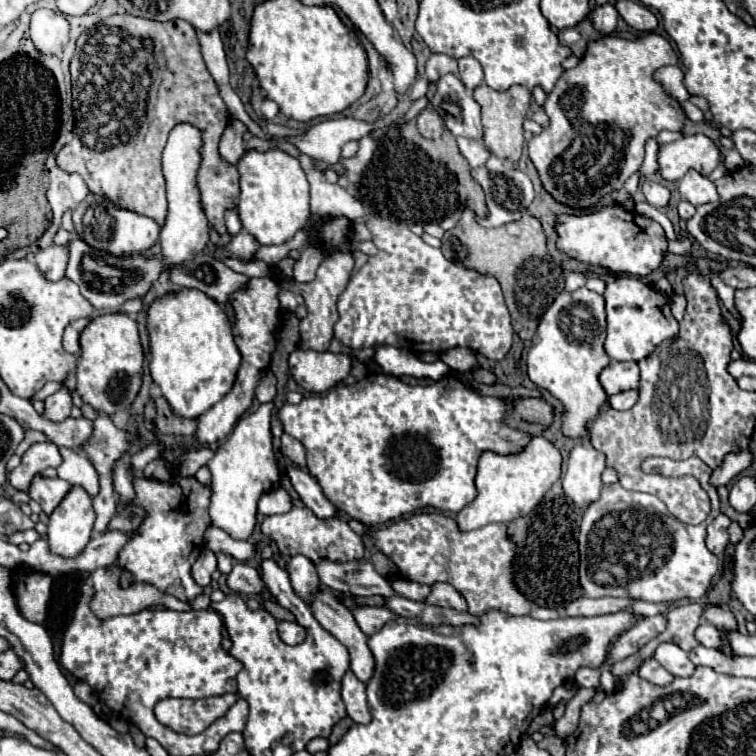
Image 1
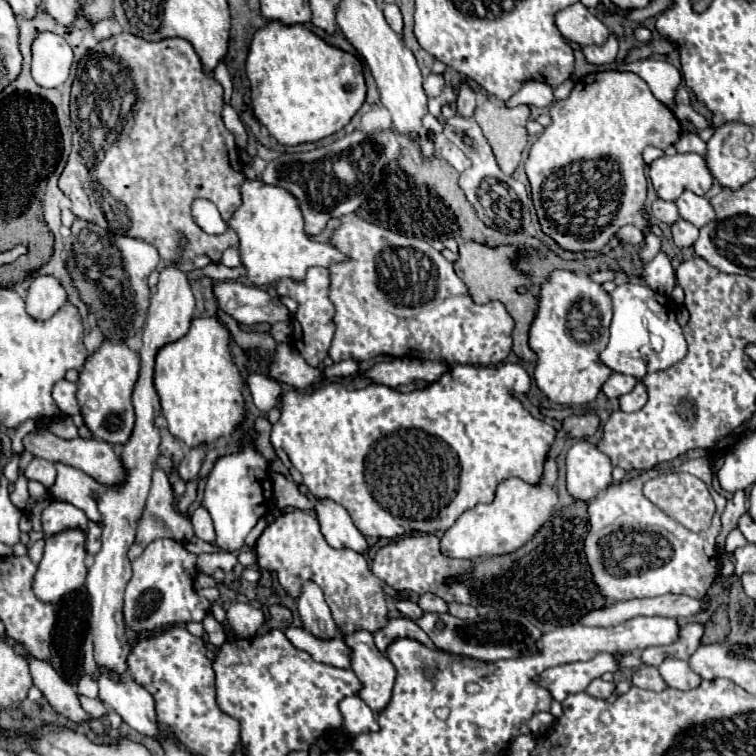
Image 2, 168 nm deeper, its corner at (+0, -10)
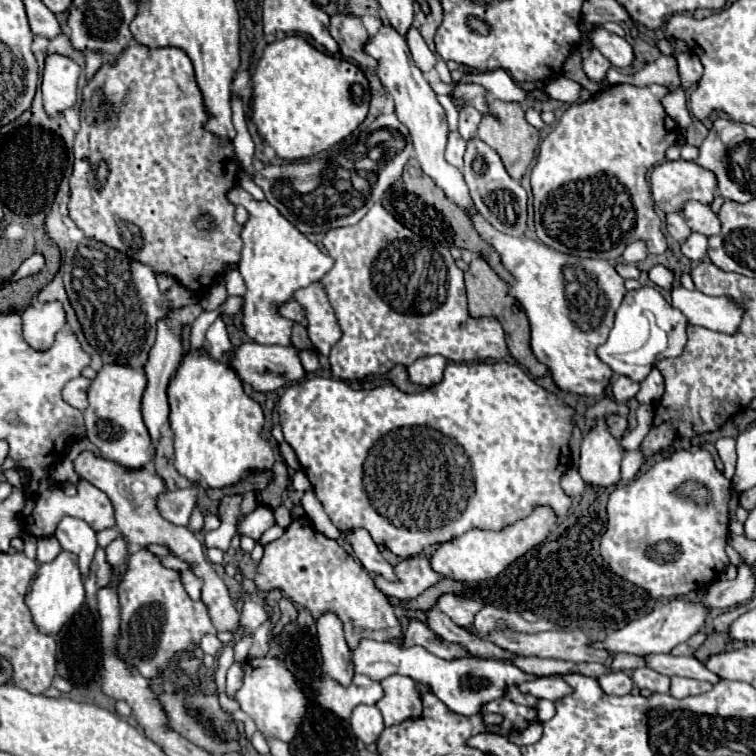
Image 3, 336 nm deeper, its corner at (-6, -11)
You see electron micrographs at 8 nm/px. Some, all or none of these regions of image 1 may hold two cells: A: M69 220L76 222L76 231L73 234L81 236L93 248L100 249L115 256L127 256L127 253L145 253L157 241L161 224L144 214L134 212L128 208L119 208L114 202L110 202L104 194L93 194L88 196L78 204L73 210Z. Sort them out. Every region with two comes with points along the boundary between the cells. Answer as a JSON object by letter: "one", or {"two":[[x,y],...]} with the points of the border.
{"A":"one"}

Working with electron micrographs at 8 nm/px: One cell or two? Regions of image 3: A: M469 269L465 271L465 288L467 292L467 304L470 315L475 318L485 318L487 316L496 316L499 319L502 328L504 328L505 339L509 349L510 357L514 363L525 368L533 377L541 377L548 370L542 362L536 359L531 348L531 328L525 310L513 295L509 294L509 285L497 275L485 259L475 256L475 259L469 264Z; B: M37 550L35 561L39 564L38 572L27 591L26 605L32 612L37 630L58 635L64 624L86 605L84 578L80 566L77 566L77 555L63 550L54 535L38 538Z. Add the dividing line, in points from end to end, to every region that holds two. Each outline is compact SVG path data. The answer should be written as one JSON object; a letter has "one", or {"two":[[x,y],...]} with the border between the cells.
{"A":"one","B":{"two":[[63,550],[53,559],[39,564]]}}

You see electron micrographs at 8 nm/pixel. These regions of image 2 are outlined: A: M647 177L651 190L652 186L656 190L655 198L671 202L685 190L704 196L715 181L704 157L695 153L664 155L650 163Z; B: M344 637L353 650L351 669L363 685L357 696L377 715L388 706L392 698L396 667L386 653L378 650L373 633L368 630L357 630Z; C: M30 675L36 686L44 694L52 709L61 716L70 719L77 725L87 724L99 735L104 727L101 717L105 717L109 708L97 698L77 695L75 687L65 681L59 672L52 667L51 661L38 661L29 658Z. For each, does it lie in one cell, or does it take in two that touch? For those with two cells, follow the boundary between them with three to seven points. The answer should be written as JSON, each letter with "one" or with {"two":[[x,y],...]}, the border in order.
{"A":"one","B":"one","C":{"two":[[77,695],[76,697],[81,707],[93,717],[100,719]]}}

